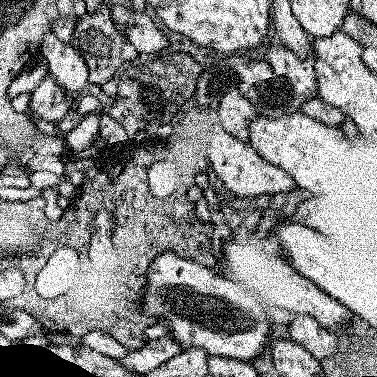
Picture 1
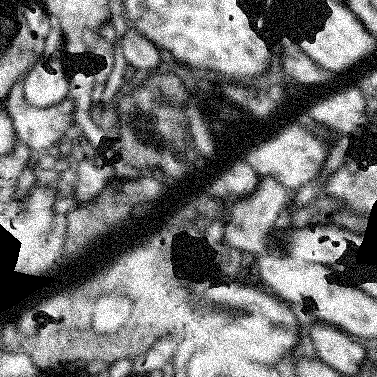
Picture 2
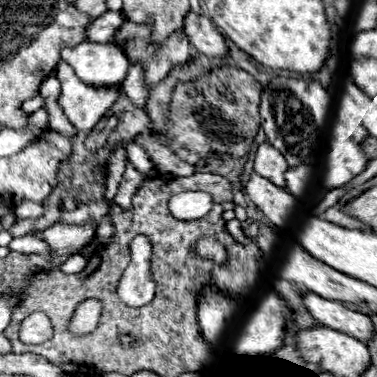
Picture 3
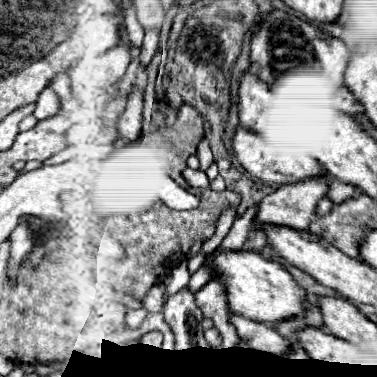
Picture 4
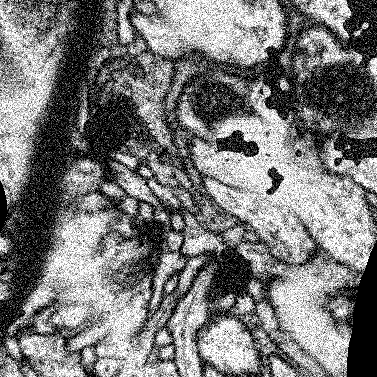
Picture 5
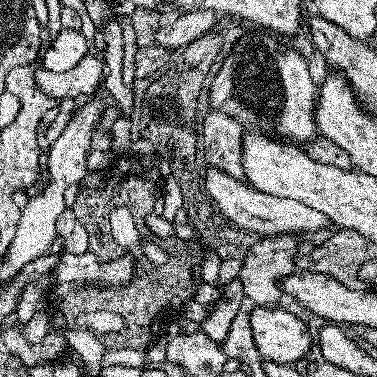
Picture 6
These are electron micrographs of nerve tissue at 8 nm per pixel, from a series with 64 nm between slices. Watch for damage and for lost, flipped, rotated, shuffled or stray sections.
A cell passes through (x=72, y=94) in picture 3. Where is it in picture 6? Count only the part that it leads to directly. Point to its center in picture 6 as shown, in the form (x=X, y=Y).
(x=82, y=81)

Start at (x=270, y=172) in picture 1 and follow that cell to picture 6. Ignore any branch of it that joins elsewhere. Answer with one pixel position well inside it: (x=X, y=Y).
(x=267, y=215)

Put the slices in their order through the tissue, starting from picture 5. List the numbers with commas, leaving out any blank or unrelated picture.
5, 6, 4, 2, 3, 1

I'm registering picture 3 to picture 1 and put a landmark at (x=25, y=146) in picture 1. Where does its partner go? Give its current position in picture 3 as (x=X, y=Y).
(x=61, y=159)

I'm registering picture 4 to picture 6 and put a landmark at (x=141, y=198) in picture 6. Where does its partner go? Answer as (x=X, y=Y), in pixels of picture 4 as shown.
(x=172, y=152)

